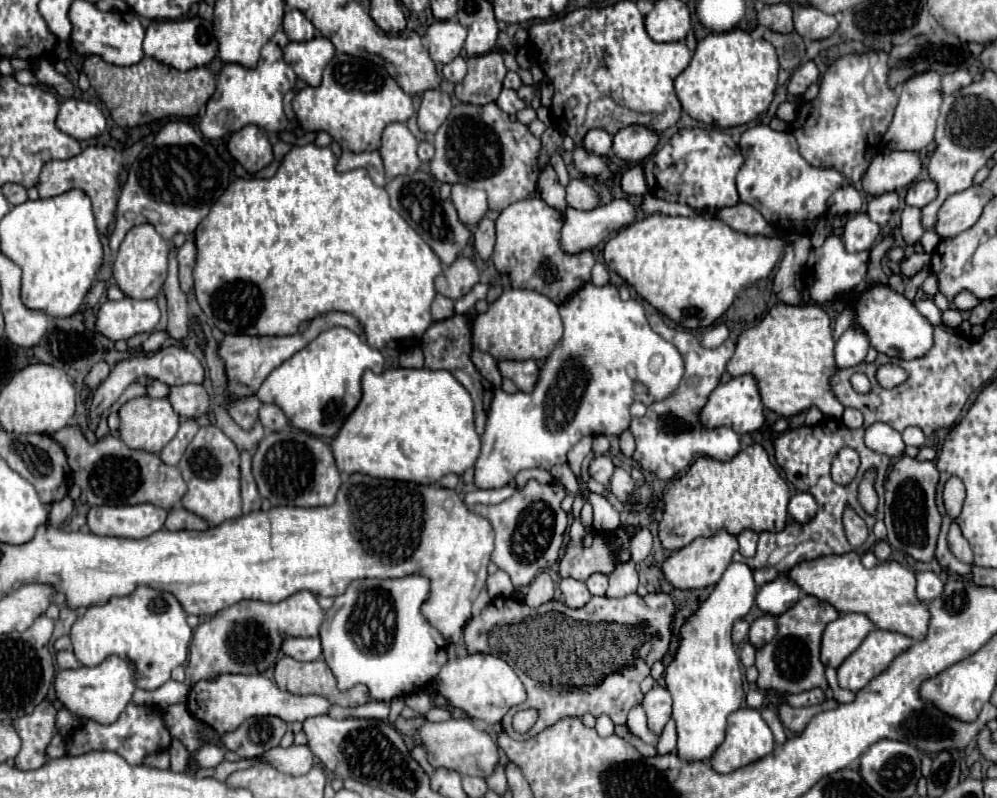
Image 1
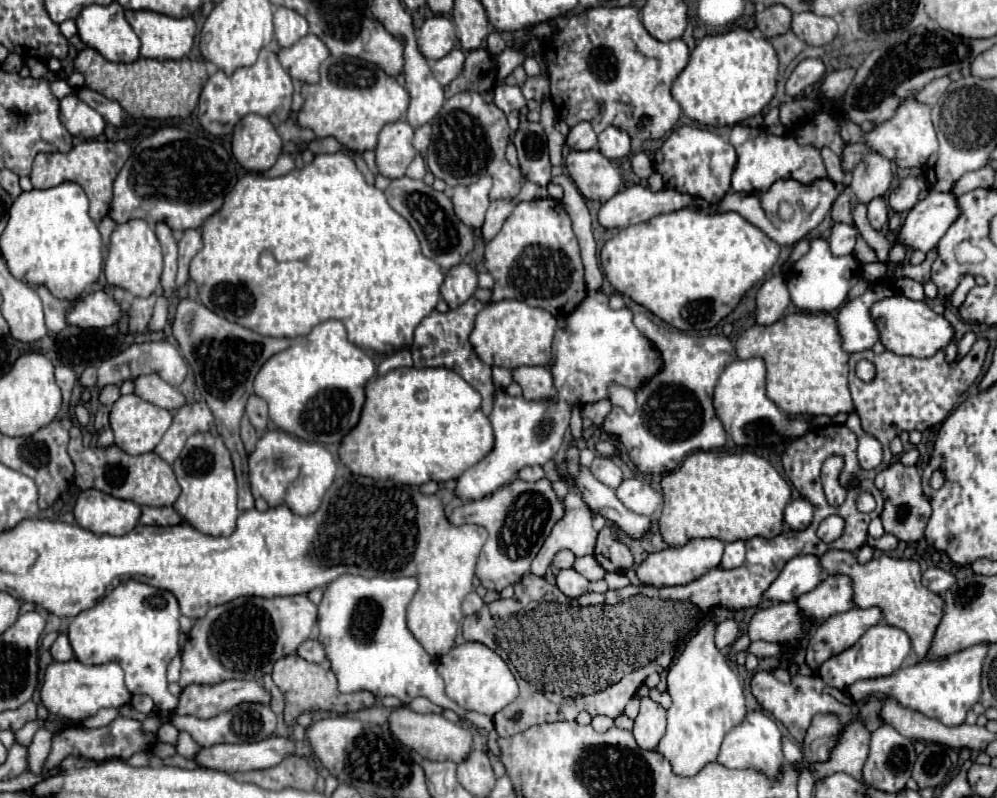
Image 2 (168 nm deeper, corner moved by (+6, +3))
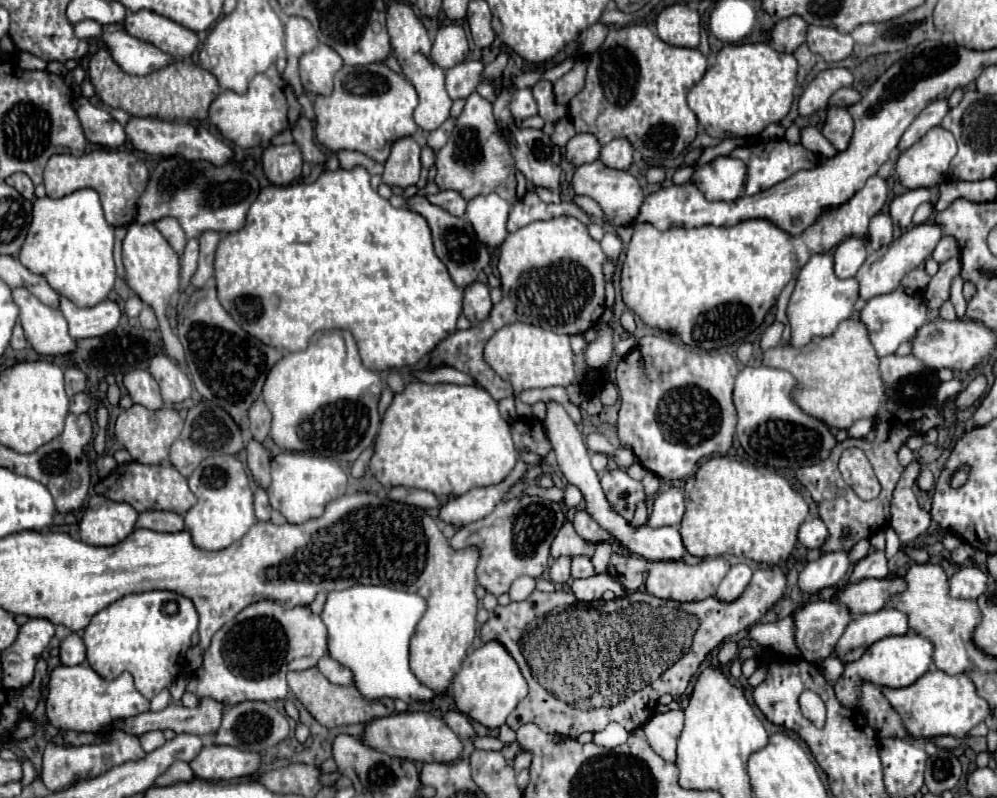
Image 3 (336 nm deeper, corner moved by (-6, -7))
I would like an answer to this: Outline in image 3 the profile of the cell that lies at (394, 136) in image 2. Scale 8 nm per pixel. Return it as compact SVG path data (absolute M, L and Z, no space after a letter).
M401 138L391 146L391 156L385 162L383 182L387 186L399 186L409 188L417 184L421 174L421 162L419 162L419 144L413 138Z

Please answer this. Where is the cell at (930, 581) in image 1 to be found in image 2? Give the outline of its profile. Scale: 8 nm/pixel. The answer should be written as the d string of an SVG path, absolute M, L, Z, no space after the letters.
M933 566L933 568L927 568L923 572L923 582L925 582L925 588L933 590L935 594L943 594L955 582L955 576L945 572L943 568Z

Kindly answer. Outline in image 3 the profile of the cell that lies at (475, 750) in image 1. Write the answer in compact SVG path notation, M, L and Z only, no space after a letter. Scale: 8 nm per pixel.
M399 712L371 720L365 726L361 740L379 752L389 752L389 756L413 762L453 762L463 752L463 744L457 734L445 726L441 718L427 712Z

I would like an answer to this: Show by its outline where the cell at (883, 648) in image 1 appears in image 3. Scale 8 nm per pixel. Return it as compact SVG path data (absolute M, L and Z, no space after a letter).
M909 632L903 636L887 636L867 648L867 652L857 660L845 664L845 672L841 680L835 684L835 694L841 704L847 708L853 708L859 700L859 684L861 682L873 682L877 686L889 686L889 688L905 688L911 686L917 678L921 678L933 662L933 642Z

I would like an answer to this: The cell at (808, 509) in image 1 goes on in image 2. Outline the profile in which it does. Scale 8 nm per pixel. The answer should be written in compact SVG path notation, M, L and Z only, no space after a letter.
M797 498L785 506L785 522L789 524L791 530L805 530L811 524L811 520L813 520L813 506L807 500Z

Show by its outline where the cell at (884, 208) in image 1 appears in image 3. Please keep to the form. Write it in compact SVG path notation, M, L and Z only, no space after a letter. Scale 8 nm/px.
M877 214L869 222L869 236L867 236L867 246L869 250L877 250L893 240L893 222L889 214Z

